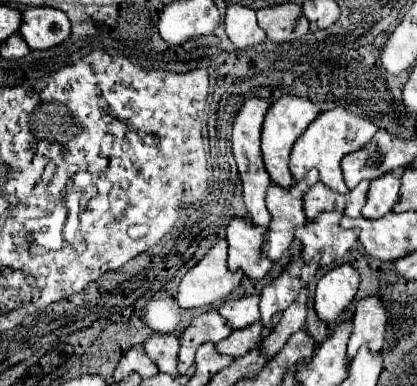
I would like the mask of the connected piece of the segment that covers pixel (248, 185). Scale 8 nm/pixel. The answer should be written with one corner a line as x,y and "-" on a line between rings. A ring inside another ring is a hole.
249,98
241,104
239,112
237,112
237,118
235,118
235,124
233,124
233,130
231,130
231,144
233,144
233,156
237,160
237,168
239,168
239,176
243,180
243,200
245,200
245,206
247,206
247,212
249,212
249,220
257,226
269,226
271,222
271,216
267,212
267,206
265,206
265,192
267,192
267,186
271,182
267,170
265,170
265,164
263,164
263,158
261,158
261,124
263,124
263,118
265,118
265,112
269,108
269,102
263,100
263,98

